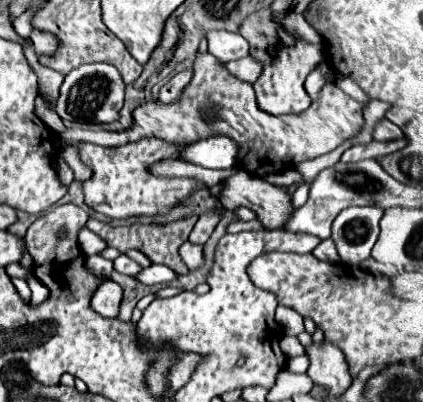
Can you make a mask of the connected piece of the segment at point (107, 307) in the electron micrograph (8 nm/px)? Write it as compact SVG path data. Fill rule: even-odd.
M115 282L99 284L91 296L91 308L105 318L115 318L119 314L119 302L121 302L121 288Z

